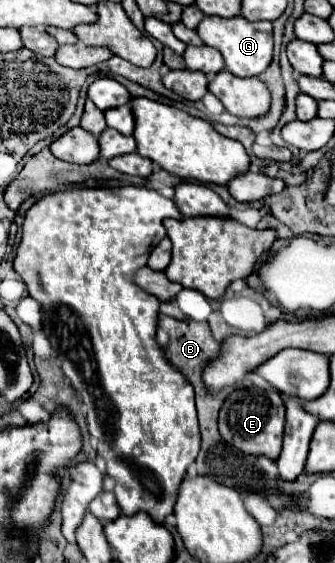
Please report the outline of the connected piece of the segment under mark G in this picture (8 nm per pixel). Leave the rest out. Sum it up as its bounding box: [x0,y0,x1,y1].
[197,16,273,76]

